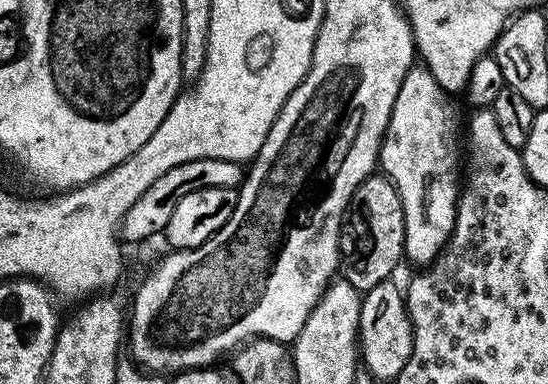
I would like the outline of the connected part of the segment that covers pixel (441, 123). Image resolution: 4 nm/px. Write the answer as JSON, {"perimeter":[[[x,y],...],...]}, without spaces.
{"perimeter":[[[415,64],[404,76],[404,84],[400,84],[400,92],[396,96],[396,104],[392,108],[392,116],[388,120],[388,128],[382,137],[382,147],[378,153],[381,173],[393,182],[396,192],[400,192],[400,200],[404,204],[404,232],[406,233],[405,257],[415,262],[415,267],[425,268],[437,258],[445,248],[454,230],[454,221],[458,211],[460,193],[460,138],[462,122],[458,119],[458,110],[454,107],[451,95],[432,76],[426,66]]]}

